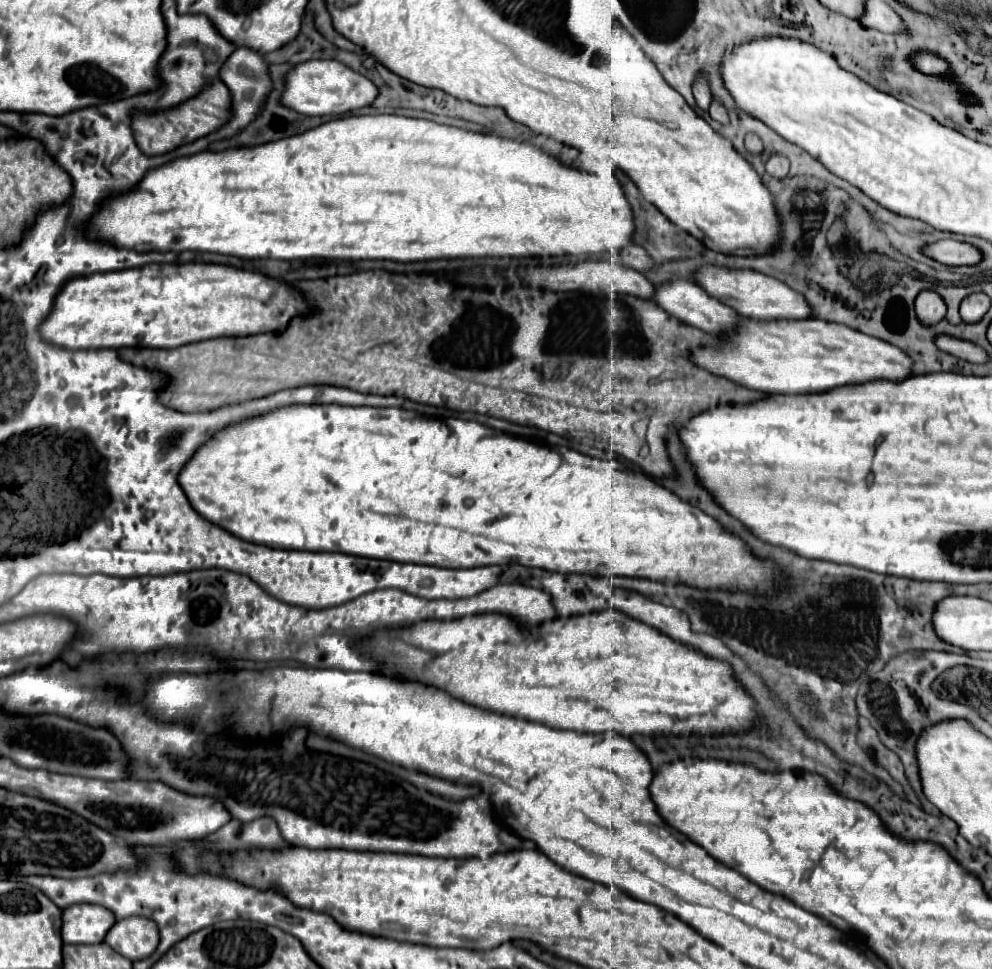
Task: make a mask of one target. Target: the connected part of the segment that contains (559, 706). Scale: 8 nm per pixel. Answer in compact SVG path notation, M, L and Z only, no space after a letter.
M605 610L579 618L557 618L529 634L511 618L499 614L467 616L451 622L419 622L411 630L393 630L391 634L375 634L371 650L385 662L383 674L397 674L407 680L437 684L451 696L469 704L545 722L561 730L579 732L619 732L633 734L689 734L689 732L739 732L755 720L753 700L735 682L727 662L719 662L671 642L657 630L627 618L623 612Z

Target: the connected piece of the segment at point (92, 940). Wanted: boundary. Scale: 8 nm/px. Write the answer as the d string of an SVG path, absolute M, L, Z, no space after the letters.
M75 904L63 910L61 938L65 944L99 944L115 924L115 916L95 904Z

